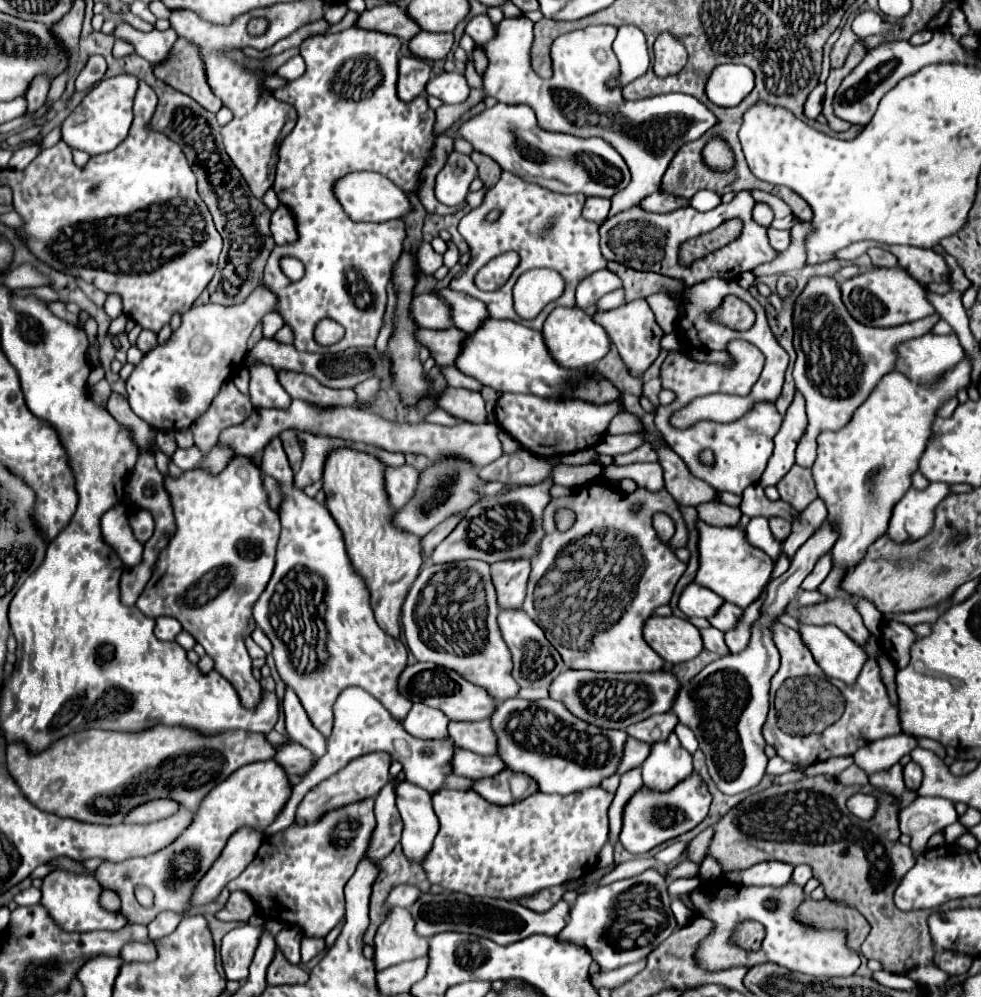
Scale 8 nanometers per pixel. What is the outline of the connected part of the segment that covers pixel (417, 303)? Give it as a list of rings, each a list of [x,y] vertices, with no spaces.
[[[417,294],[411,312],[421,328],[445,330],[453,326],[453,310],[449,310],[449,304],[437,294]]]

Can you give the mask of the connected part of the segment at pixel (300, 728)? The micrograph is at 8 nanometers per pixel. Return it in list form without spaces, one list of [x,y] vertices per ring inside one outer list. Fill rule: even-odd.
[[[285,686],[285,696],[283,696],[283,714],[285,714],[285,724],[287,724],[287,734],[293,742],[305,746],[311,750],[317,758],[325,754],[327,740],[325,736],[311,724],[305,708],[301,706],[301,700],[297,698],[295,690],[291,686]]]

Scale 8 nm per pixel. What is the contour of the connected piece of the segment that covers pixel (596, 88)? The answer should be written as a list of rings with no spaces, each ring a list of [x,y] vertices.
[[[525,16],[505,18],[497,24],[497,28],[497,40],[485,44],[485,54],[489,58],[489,66],[483,76],[485,92],[505,104],[531,106],[541,128],[549,132],[573,134],[579,138],[603,138],[617,148],[629,164],[633,180],[627,190],[621,190],[611,198],[609,216],[623,208],[637,206],[639,200],[657,192],[669,162],[681,148],[681,142],[693,142],[717,124],[713,112],[695,96],[659,94],[655,98],[627,102],[621,88],[609,88],[607,82],[611,78],[619,78],[619,60],[611,48],[617,36],[615,26],[587,26],[585,30],[557,36],[551,46],[553,76],[549,80],[539,78],[527,62],[533,40],[533,22]]]

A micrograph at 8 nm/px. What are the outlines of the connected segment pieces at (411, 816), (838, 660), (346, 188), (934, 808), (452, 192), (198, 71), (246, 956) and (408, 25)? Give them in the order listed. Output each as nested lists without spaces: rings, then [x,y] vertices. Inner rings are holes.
[[[401,782],[397,786],[397,808],[404,824],[403,854],[415,864],[423,864],[433,848],[433,838],[439,828],[437,816],[431,808],[431,794],[415,784]]]
[[[833,624],[825,626],[799,626],[803,640],[807,642],[813,658],[829,678],[837,678],[845,684],[855,684],[863,664],[867,662],[865,650],[851,640],[843,630]]]
[[[349,172],[333,186],[335,198],[355,222],[385,222],[393,218],[401,218],[411,210],[411,204],[401,188],[397,188],[389,178],[377,172]]]
[[[919,796],[909,808],[899,812],[899,828],[903,834],[911,836],[913,854],[923,854],[927,848],[927,840],[935,832],[943,832],[945,826],[959,820],[955,806],[951,800]]]
[[[453,152],[437,174],[435,196],[445,206],[459,206],[469,194],[471,182],[477,178],[477,166],[469,154]]]
[[[177,40],[171,48],[167,60],[153,66],[159,80],[173,86],[175,90],[191,96],[209,112],[219,112],[223,106],[211,88],[205,84],[205,68],[201,64],[201,54],[187,40]]]
[[[266,920],[260,926],[239,926],[233,928],[223,936],[223,946],[221,946],[221,958],[223,958],[223,968],[227,980],[245,980],[249,976],[249,964],[253,960],[255,948],[259,934],[263,930],[268,930],[276,936],[285,924],[277,920]]]
[[[381,4],[381,6],[375,6],[373,10],[365,10],[359,16],[357,26],[395,34],[403,42],[411,40],[415,34],[421,32],[421,28],[417,26],[417,22],[413,22],[413,18],[407,14],[407,10],[397,4]]]

